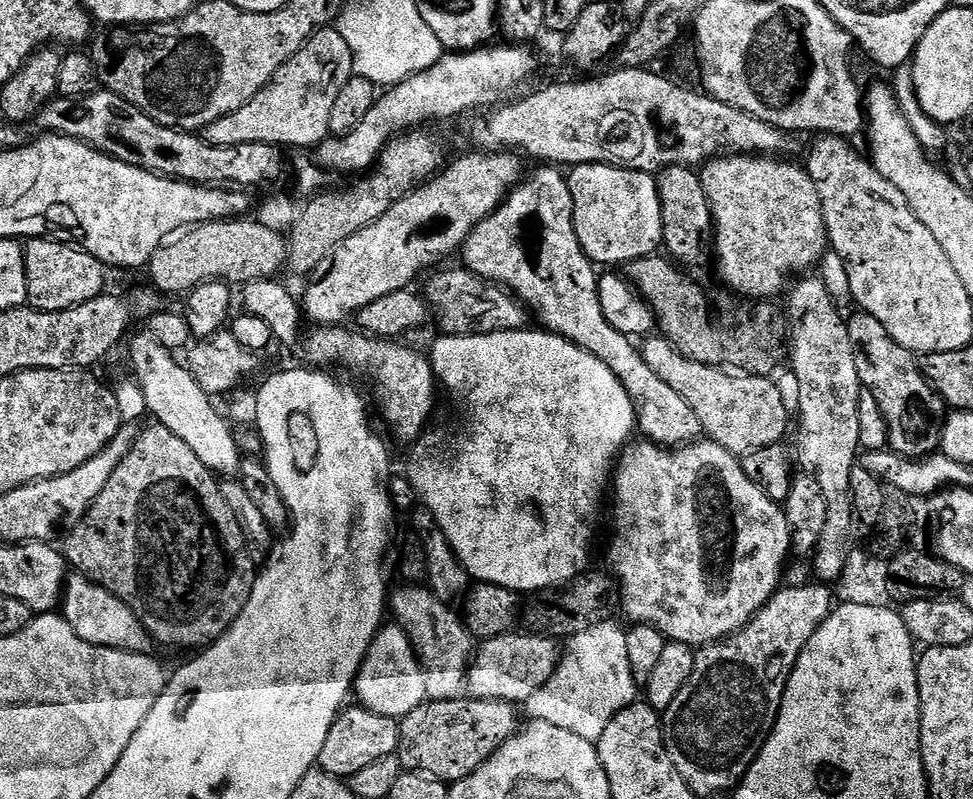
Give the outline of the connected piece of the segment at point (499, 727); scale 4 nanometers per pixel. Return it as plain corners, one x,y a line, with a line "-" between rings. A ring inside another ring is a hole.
428,700
420,704
400,721
400,746
398,755
404,772
419,772
435,780
455,782
474,774
496,751
521,727
522,720
516,717
517,705
504,700

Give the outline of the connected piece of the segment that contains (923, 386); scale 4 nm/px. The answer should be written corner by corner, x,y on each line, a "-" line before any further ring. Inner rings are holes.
863,310
856,312
847,319
856,371
861,387
874,395
874,400
887,420
891,451
913,458
931,455
939,447
947,405
924,379
917,357
894,342
889,331
873,315

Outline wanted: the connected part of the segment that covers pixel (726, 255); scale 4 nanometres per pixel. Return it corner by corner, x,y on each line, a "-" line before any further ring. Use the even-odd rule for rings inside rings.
720,154
720,155
717,155
715,158
707,161
707,163
705,163
703,165
703,167
701,167
699,169
699,172
698,172
698,175
700,177
700,185
702,186
702,190
706,194
706,198
708,199
708,205
710,205
712,208
712,222
714,225
714,260
715,260
715,256
716,256
716,264
718,267
720,267
721,278
724,279
725,282
728,283
729,286
732,287
734,291
741,292
741,294
744,296
776,296
779,294
780,291
781,291
781,293
783,293
786,288
786,285
784,286
784,283
787,282
788,275
790,275
791,272
800,272
800,273
796,273
796,274
807,273
809,271
809,269
811,269
811,268
808,268
811,266
811,264
816,264
819,262
820,255
823,254
824,248
825,248
825,252
826,252
826,249
829,247
828,232
826,231
826,229
824,229
824,219
822,218
822,214
820,213
820,199
818,198
818,196
816,194
816,188
813,187
813,185
812,185
812,180
808,176
807,171
805,171
805,169
803,167
801,167
801,165
799,168
798,165
787,164
787,162
784,160
787,160
787,159
769,158
766,156
757,156
755,154

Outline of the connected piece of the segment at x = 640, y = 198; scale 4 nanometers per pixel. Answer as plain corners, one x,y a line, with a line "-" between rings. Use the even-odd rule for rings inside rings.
577,164
567,173
566,179
572,195
572,221
576,237
593,265
626,266
638,258
653,255
661,247
664,238
662,206
653,173
616,168
613,164

